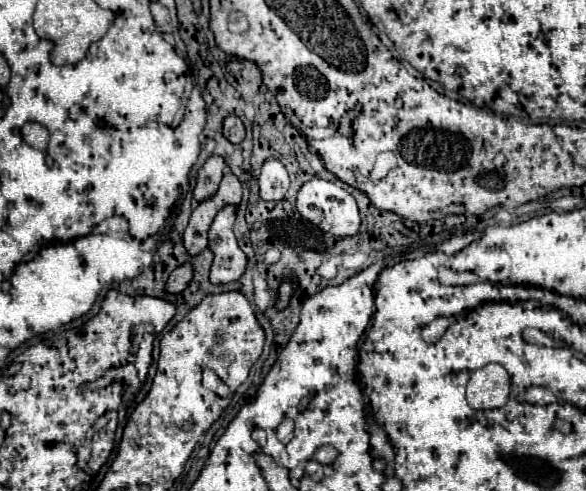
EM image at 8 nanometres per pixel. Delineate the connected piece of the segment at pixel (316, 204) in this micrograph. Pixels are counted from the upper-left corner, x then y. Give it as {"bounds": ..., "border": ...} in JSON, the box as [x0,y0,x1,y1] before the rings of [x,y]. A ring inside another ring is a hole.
{"bounds":[297,179,359,237],"border":[[[311,179],[307,181],[297,195],[297,211],[301,213],[303,219],[309,219],[313,225],[317,225],[321,231],[337,235],[337,237],[345,237],[345,235],[355,235],[359,231],[359,209],[355,199],[343,189],[337,187],[331,181],[323,181],[323,179]]]}

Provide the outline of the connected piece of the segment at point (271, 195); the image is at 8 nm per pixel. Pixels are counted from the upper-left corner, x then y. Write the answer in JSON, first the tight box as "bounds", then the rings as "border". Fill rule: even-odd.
{"bounds":[259,159,289,201],"border":[[[267,159],[259,173],[259,197],[263,201],[281,201],[289,189],[289,175],[279,159]]]}

